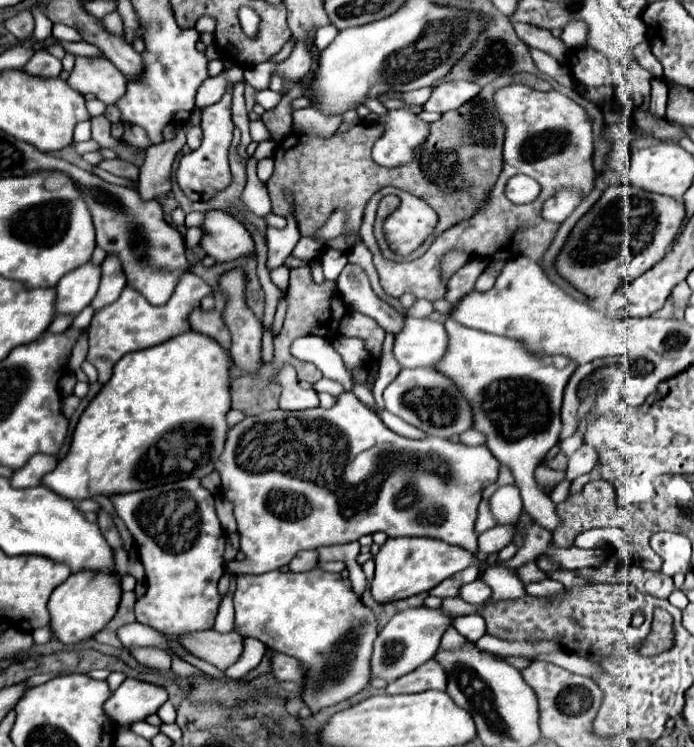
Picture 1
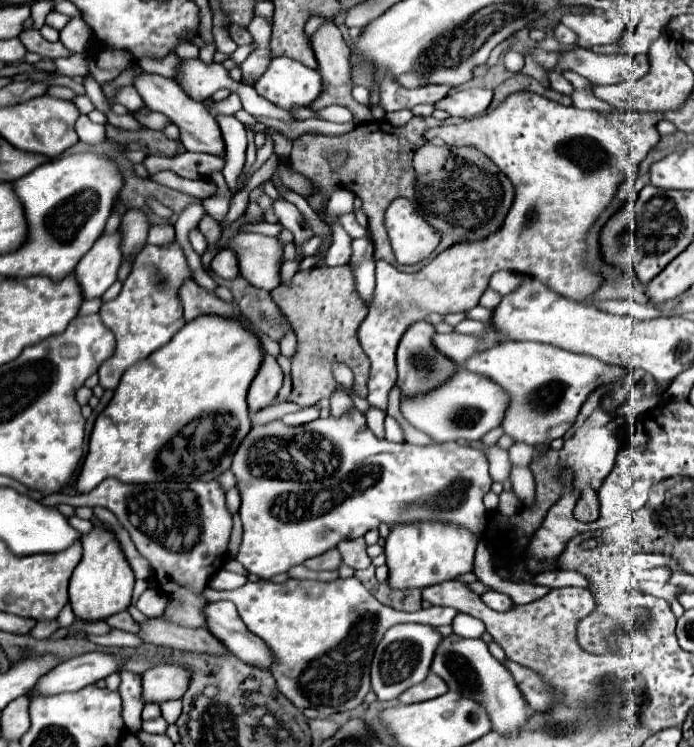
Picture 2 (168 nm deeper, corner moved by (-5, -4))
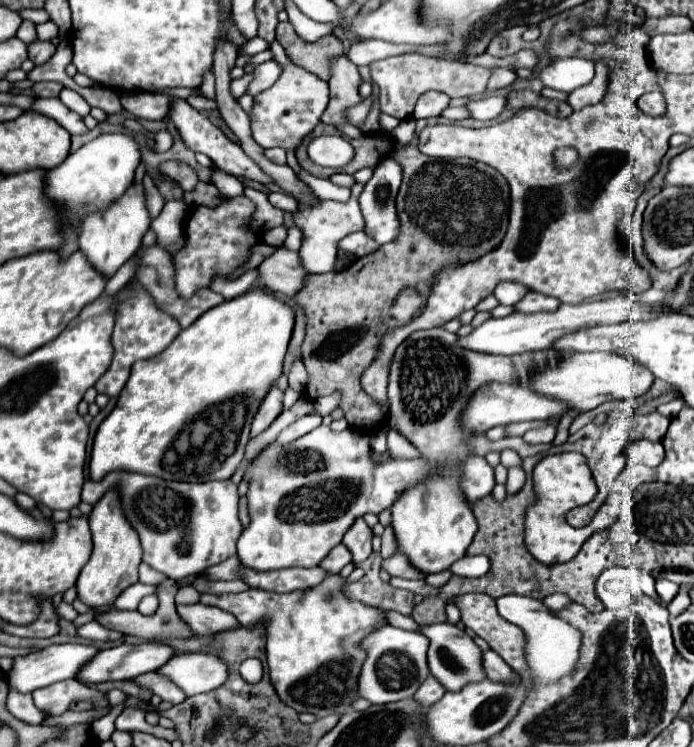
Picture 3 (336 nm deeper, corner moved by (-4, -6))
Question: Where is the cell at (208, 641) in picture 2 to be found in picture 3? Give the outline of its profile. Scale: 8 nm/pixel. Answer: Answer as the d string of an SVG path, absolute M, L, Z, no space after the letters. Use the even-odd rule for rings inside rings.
M172 579L158 585L160 607L154 615L146 617L138 611L108 611L96 615L96 621L108 629L120 631L124 635L134 635L146 641L158 641L168 637L192 637L188 625L174 611L174 595L178 587Z

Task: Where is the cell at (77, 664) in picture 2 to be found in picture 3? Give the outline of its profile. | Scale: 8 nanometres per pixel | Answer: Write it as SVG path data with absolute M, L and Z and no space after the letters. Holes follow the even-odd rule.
M148 641L140 645L122 643L112 649L100 651L76 679L86 683L102 683L102 681L120 681L134 679L148 671L158 671L166 665L176 651L160 641Z

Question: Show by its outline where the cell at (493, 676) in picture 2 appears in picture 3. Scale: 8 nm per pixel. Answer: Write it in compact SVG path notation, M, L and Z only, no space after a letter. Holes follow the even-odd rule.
M432 623L432 625L420 625L418 633L428 637L430 649L428 649L428 667L430 673L448 689L448 691L460 691L464 685L486 679L486 673L482 669L482 651L480 647L468 637L462 629L450 623Z

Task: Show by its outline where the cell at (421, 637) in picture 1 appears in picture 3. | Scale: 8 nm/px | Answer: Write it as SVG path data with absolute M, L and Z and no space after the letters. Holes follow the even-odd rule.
M384 625L374 633L370 633L364 639L364 643L360 643L360 649L366 651L366 659L358 677L358 689L360 689L360 697L368 699L370 703L382 705L382 703L408 699L430 675L426 665L428 639L424 639L416 631L404 631L392 625Z

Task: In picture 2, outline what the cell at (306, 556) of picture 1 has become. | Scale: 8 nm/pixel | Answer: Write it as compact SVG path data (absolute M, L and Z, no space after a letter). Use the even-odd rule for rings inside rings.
M331 549L319 557L313 557L313 559L307 559L303 563L307 569L313 569L313 571L321 571L321 569L339 569L341 565L341 555L337 549Z

